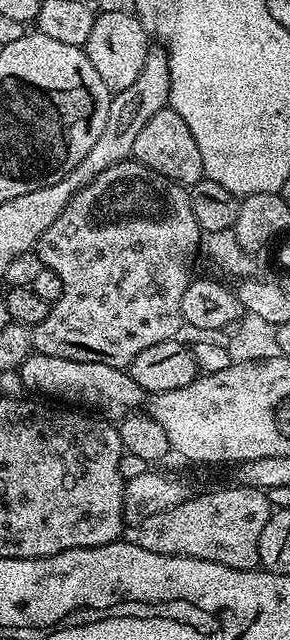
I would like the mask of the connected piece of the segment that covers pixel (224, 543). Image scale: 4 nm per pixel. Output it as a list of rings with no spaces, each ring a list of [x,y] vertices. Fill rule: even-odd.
[[[233,483],[230,489],[213,489],[210,493],[190,495],[179,507],[159,511],[136,526],[136,544],[159,555],[207,559],[232,569],[256,569],[260,566],[259,535],[271,516],[266,490]]]

